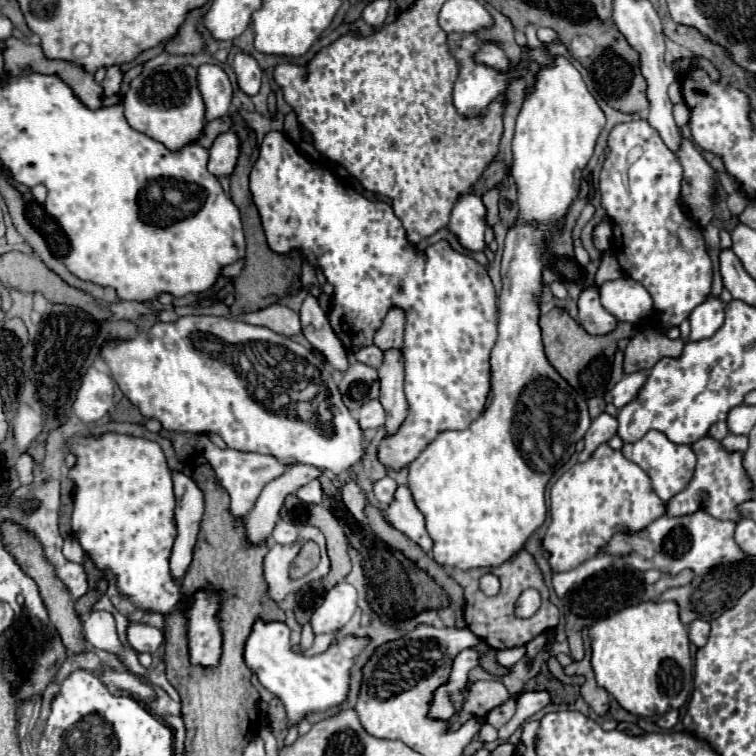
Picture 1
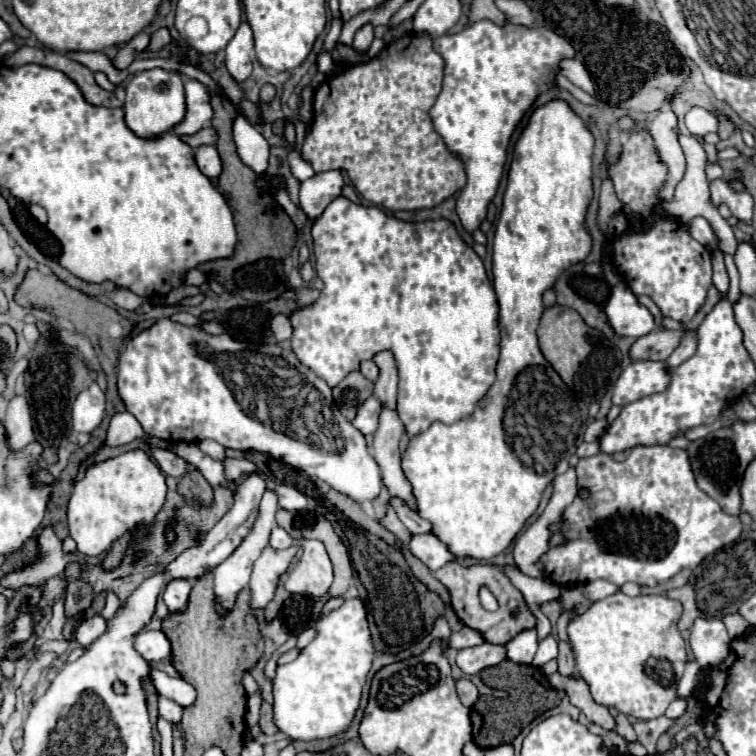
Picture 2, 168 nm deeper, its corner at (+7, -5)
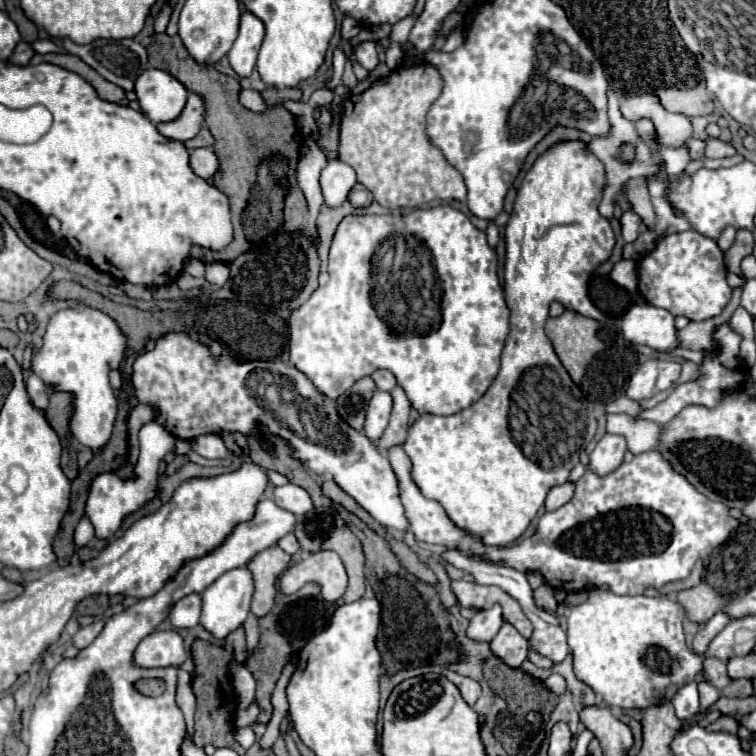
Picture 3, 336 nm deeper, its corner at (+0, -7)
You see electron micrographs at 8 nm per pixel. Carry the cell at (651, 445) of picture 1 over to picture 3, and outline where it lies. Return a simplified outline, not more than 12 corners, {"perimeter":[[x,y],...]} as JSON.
{"perimeter":[[657,451],[483,545],[387,457],[417,541],[567,593],[685,579],[739,521]]}

